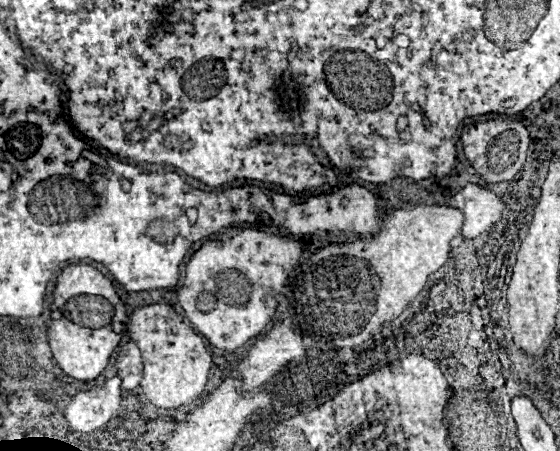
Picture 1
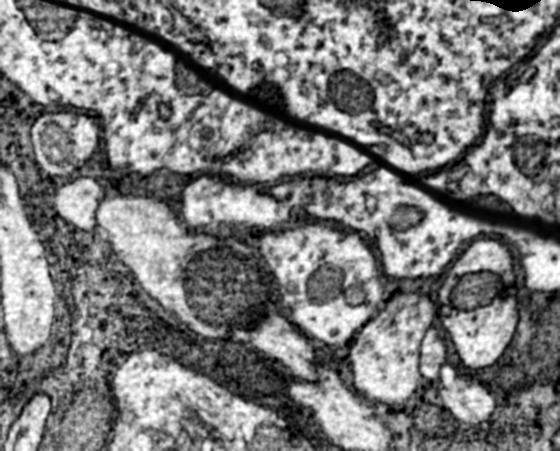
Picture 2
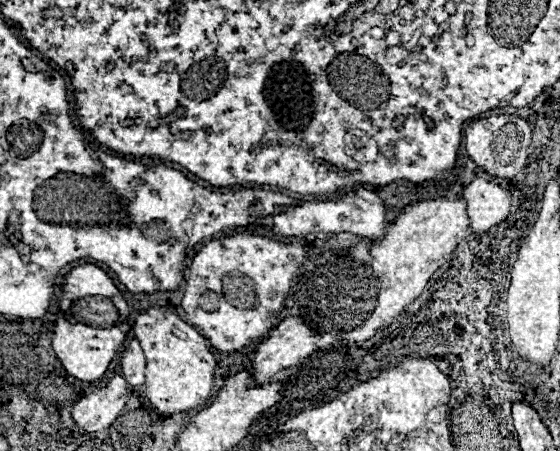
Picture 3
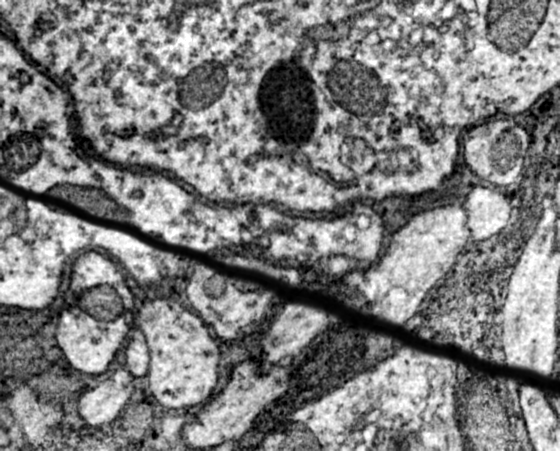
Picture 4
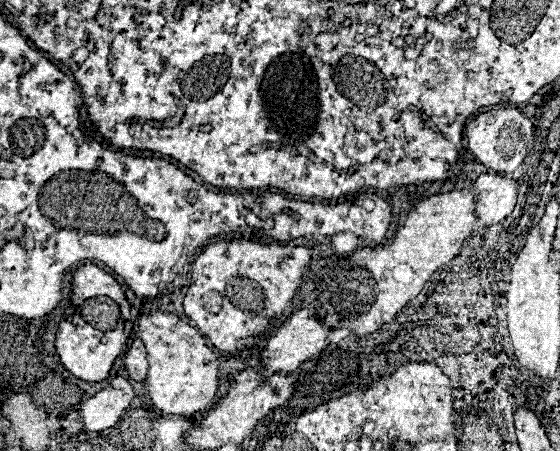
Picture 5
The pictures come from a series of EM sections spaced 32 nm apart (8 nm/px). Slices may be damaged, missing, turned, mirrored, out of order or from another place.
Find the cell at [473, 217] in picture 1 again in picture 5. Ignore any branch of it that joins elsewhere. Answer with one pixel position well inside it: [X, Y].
[497, 197]

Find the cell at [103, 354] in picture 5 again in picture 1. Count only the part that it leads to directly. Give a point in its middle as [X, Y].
[83, 353]

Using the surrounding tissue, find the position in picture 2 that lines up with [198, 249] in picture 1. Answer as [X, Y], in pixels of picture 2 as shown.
[364, 241]

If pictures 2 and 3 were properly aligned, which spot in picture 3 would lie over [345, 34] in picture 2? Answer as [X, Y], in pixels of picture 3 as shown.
[209, 21]

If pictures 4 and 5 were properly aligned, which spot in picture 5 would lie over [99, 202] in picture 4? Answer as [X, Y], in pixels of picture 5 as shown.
[103, 188]

